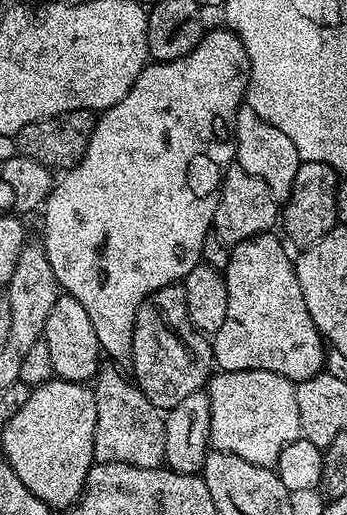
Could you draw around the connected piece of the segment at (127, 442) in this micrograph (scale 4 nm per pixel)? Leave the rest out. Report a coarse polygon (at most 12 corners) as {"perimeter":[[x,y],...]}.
{"perimeter":[[102,365],[93,461],[155,468],[165,420],[136,382]]}

